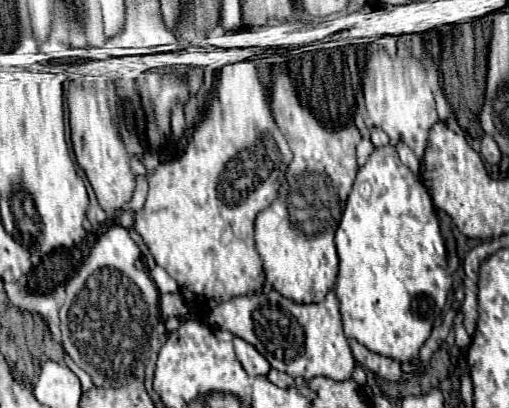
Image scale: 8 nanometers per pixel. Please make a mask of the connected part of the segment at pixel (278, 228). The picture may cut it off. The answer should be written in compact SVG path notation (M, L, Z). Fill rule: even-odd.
M282 72L272 86L272 116L286 136L294 158L288 164L280 198L262 210L254 222L256 252L264 268L264 286L256 294L276 290L298 304L322 302L338 276L334 232L358 172L356 144L362 136L354 124L336 132L326 130L308 110L302 110L288 74Z

